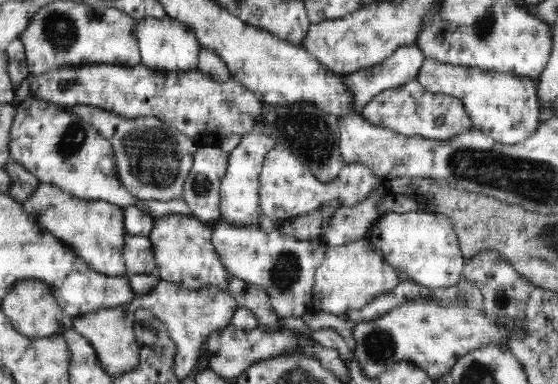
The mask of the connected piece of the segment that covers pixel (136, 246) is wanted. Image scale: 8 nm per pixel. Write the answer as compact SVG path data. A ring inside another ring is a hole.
M127 233L123 256L128 275L152 274L157 271L149 237Z

